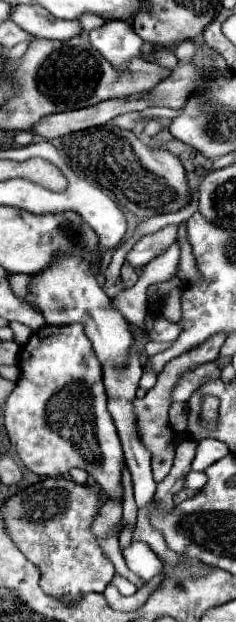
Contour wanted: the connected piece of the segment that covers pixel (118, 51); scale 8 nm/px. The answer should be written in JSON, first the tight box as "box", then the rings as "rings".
{"box":[87,20,143,66],"rings":[[[107,20],[103,26],[87,32],[93,48],[97,48],[113,66],[125,66],[131,58],[141,56],[143,40],[125,20]]]}

